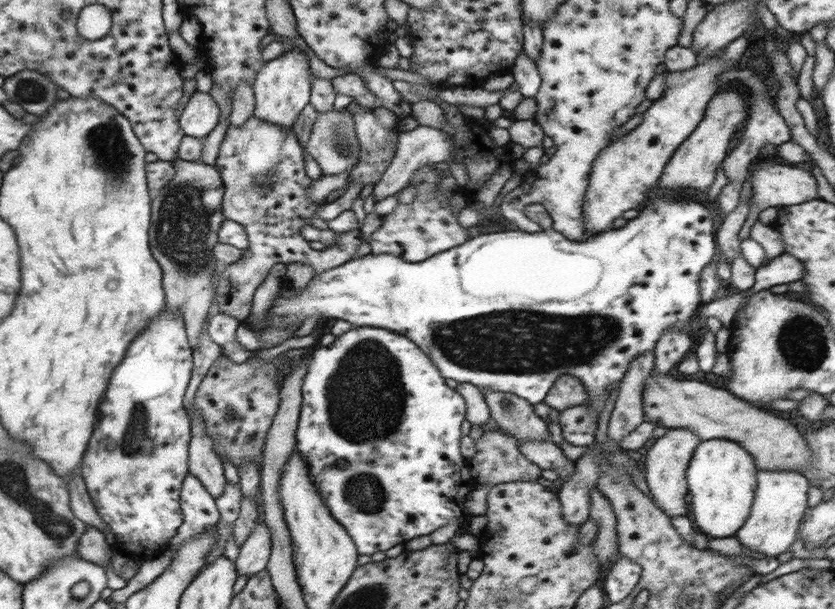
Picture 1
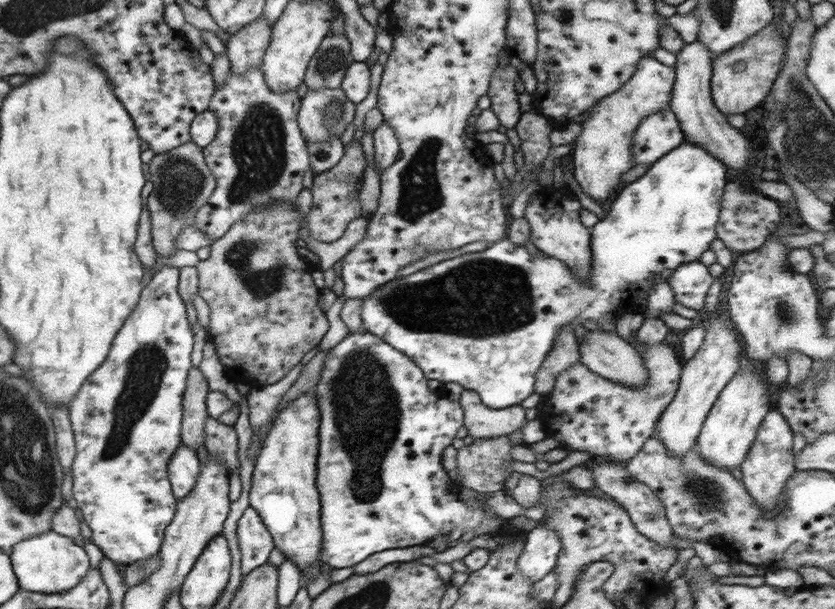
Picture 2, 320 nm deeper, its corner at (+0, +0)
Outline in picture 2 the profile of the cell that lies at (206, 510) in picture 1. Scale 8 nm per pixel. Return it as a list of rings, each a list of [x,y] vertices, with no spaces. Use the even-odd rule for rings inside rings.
[[[182,443],[170,457],[167,471],[173,495],[183,499],[195,487],[201,462],[197,452]]]

